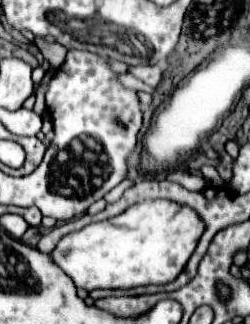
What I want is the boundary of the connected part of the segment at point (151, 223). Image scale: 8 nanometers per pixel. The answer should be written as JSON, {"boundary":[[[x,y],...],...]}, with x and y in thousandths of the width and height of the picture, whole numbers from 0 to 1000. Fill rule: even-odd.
{"boundary":[[[656,617],[560,623],[544,636],[520,636],[480,667],[352,691],[328,710],[264,722],[200,778],[200,796],[264,852],[288,858],[304,889],[336,889],[344,901],[368,901],[384,889],[536,889],[584,877],[672,877],[736,833],[752,796],[768,790],[800,741],[800,710],[816,710],[816,691],[784,673],[776,648]]]}

